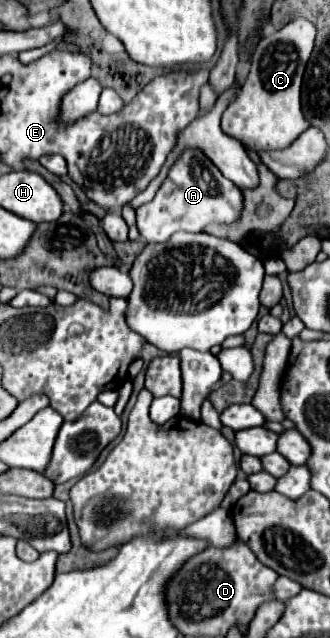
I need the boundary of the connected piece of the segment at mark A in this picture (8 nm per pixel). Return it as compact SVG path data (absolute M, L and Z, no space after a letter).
M185 148L167 172L155 198L137 208L139 234L149 242L165 242L175 232L203 232L209 224L239 222L243 212L243 192L227 180L215 164L197 148Z

